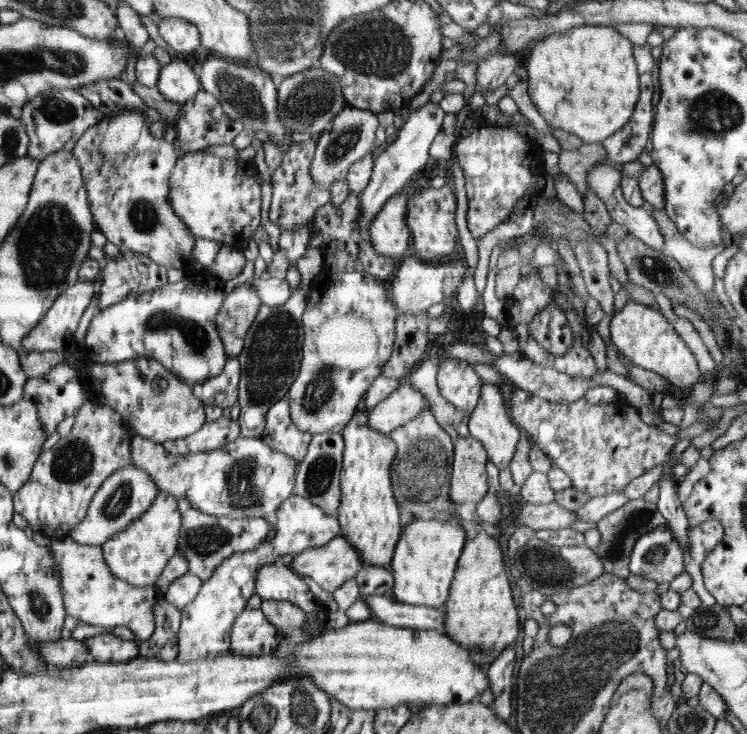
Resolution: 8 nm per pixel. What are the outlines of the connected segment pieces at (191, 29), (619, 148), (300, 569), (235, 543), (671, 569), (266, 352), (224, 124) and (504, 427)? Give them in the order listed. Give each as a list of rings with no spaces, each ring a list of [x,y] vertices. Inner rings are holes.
[[[162,18],[157,26],[168,48],[179,57],[194,52],[202,43],[200,30],[184,18]]]
[[[652,73],[640,74],[640,100],[636,103],[632,122],[628,122],[626,129],[622,132],[616,132],[601,142],[608,154],[609,162],[623,165],[639,160],[650,140],[652,96],[654,96]]]
[[[341,534],[324,546],[295,555],[290,566],[294,573],[312,578],[331,593],[355,577],[362,568],[364,562],[360,560],[360,554]]]
[[[180,498],[179,506],[182,512],[182,528],[178,537],[178,552],[186,558],[188,572],[201,578],[202,582],[208,580],[227,558],[258,547],[266,540],[270,532],[270,524],[275,526],[273,517],[269,519],[212,517],[193,507],[186,498]]]
[[[667,525],[640,536],[630,555],[630,572],[658,584],[672,582],[685,571],[684,548],[674,540]]]
[[[308,248],[307,252],[296,263],[302,281],[298,289],[282,305],[273,308],[270,316],[256,318],[256,326],[248,330],[248,341],[237,360],[241,368],[241,379],[238,384],[238,405],[240,405],[240,435],[248,438],[259,438],[263,434],[267,411],[272,406],[284,404],[290,386],[298,376],[303,359],[303,312],[307,304],[307,294],[311,290],[313,278],[325,271],[325,259],[321,248]]]
[[[201,88],[194,94],[192,100],[180,105],[180,114],[174,122],[174,126],[177,128],[176,139],[180,148],[180,157],[182,157],[184,153],[202,151],[208,145],[232,144],[242,130],[242,121],[233,119],[224,111],[223,105],[216,95]]]
[[[484,384],[483,394],[476,404],[476,409],[469,416],[468,426],[469,434],[484,444],[484,448],[488,451],[488,458],[492,460],[494,466],[499,471],[510,470],[512,458],[515,458],[516,446],[519,446],[520,432],[510,422],[502,392],[497,385]]]

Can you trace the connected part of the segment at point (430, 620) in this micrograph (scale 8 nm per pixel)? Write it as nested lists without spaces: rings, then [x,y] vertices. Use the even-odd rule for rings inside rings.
[[[372,593],[364,596],[364,600],[372,614],[384,624],[418,630],[444,629],[446,614],[435,608],[401,603],[389,594]]]

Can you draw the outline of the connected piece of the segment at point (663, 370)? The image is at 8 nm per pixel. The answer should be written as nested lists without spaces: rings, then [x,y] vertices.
[[[628,299],[622,310],[612,316],[610,324],[612,343],[624,354],[625,358],[632,360],[634,365],[641,366],[651,371],[656,376],[662,376],[664,380],[674,388],[679,396],[685,396],[700,381],[700,369],[698,355],[695,349],[686,345],[686,342],[675,332],[673,325],[664,318],[658,308],[649,307],[642,303]]]

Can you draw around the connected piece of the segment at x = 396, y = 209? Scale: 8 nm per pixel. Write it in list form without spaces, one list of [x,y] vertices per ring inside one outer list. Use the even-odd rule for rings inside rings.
[[[401,192],[380,210],[371,225],[369,236],[378,255],[398,261],[406,254],[410,232],[406,222],[407,199]]]

